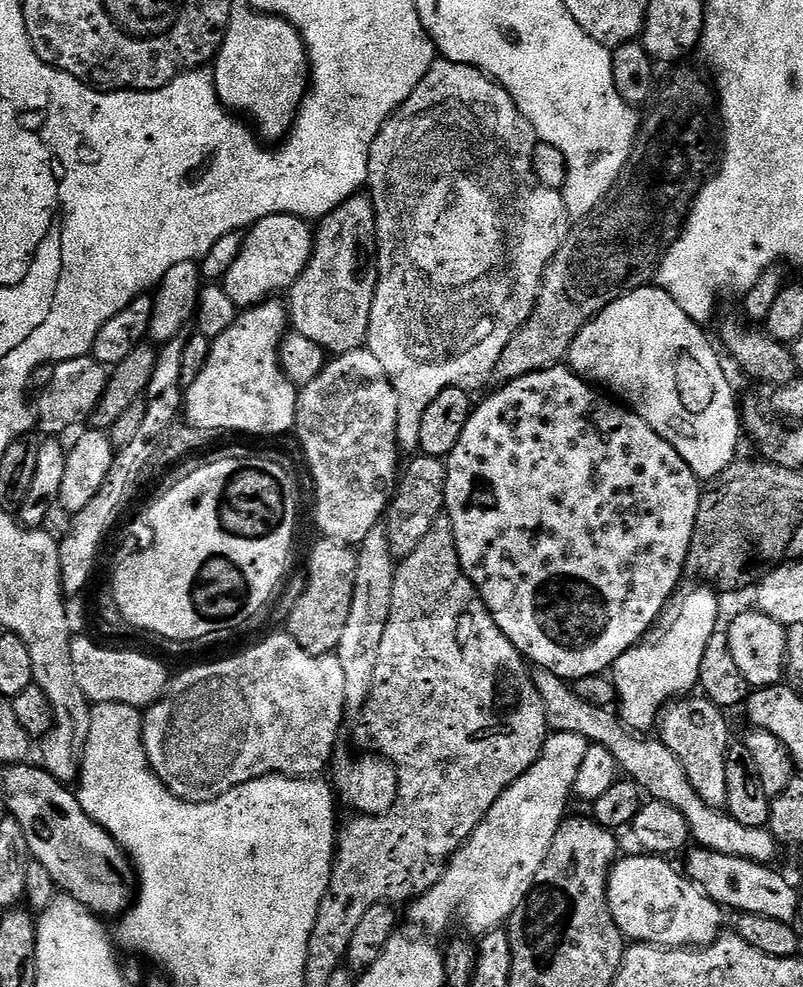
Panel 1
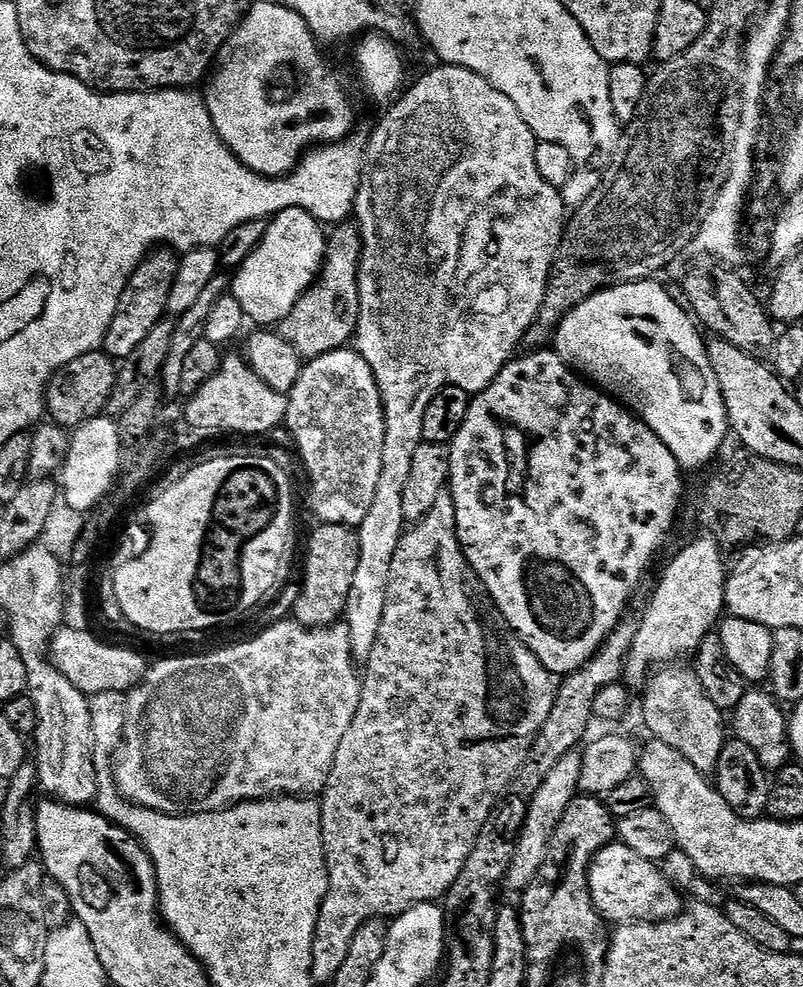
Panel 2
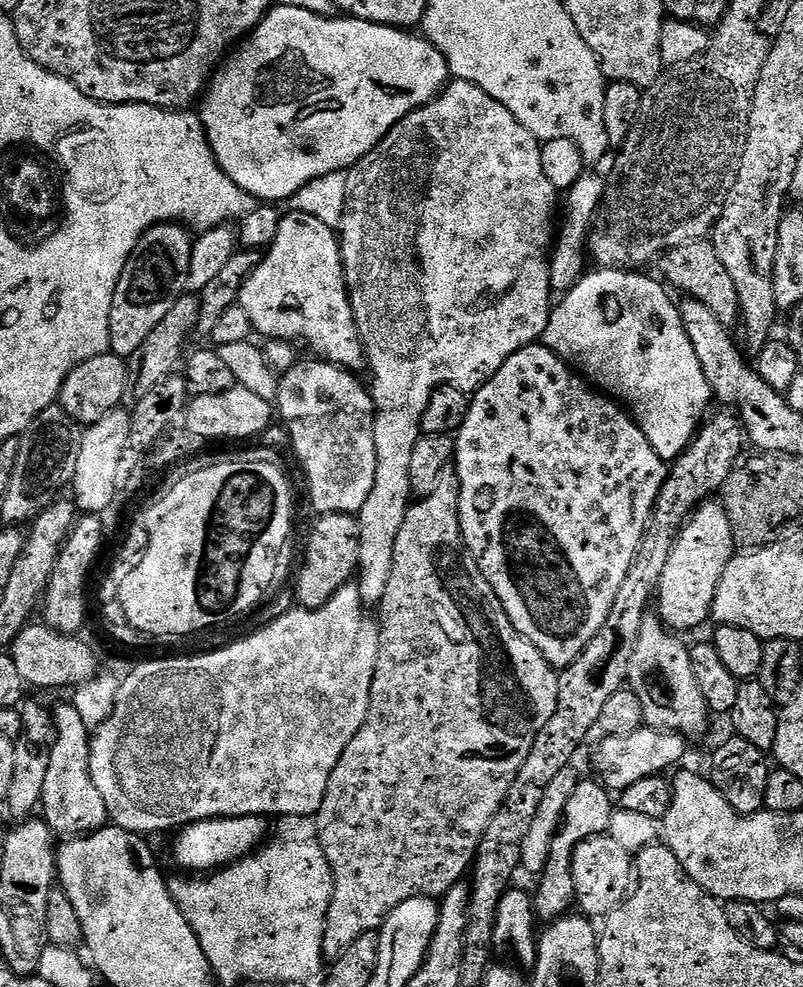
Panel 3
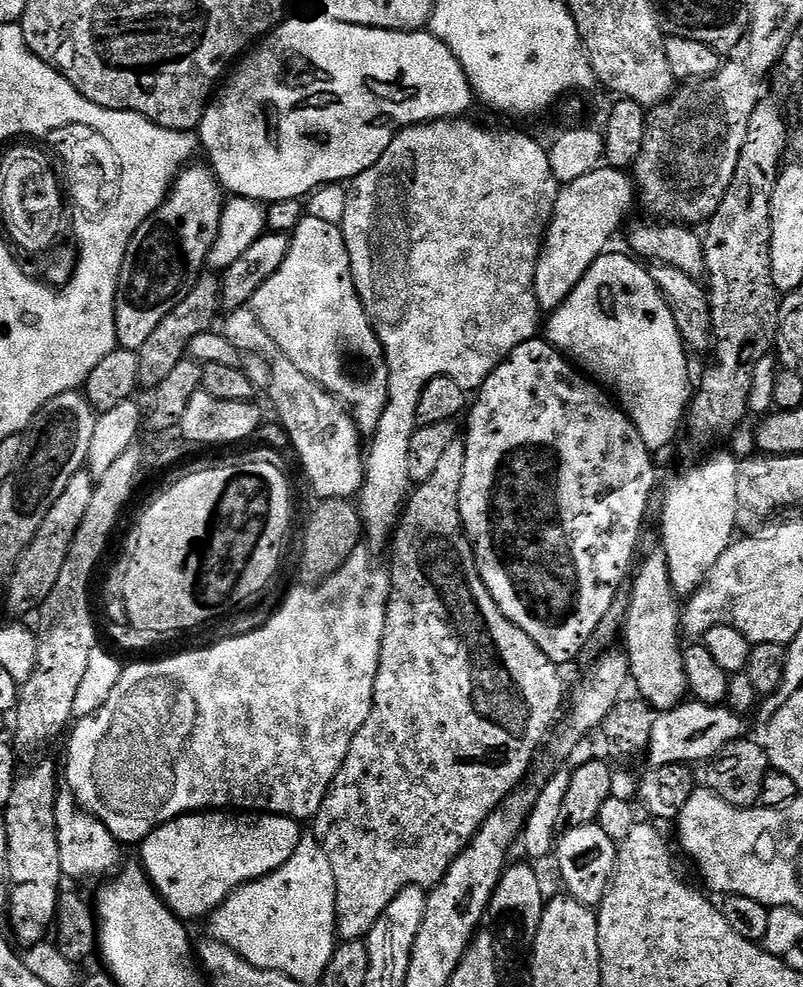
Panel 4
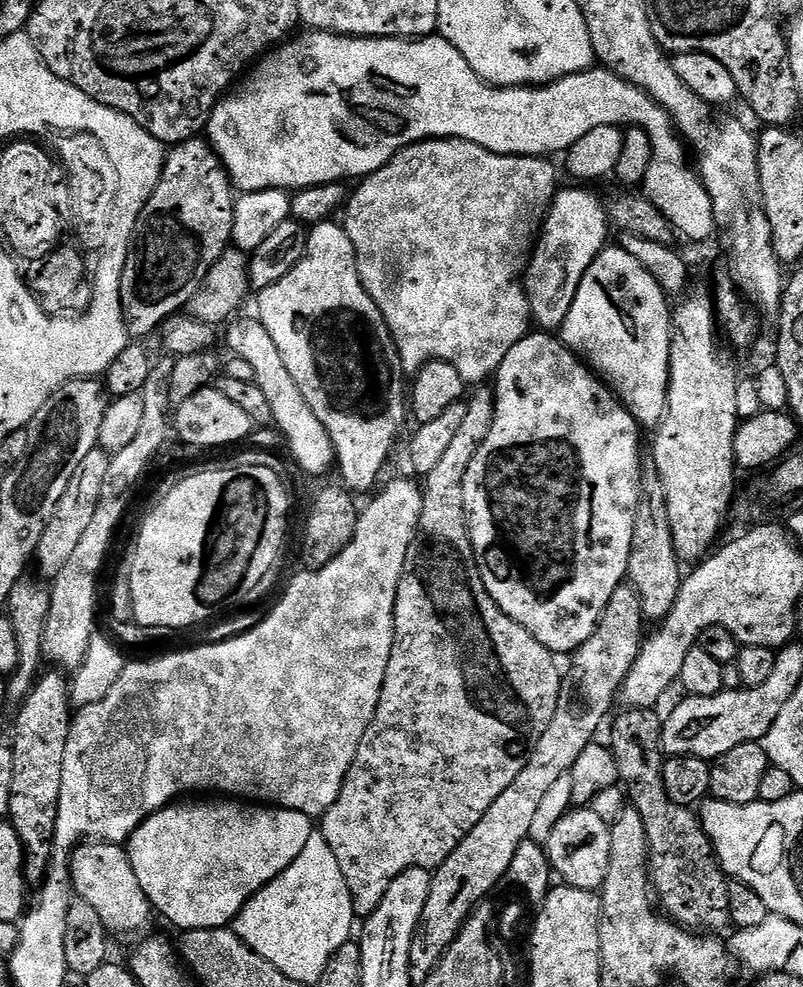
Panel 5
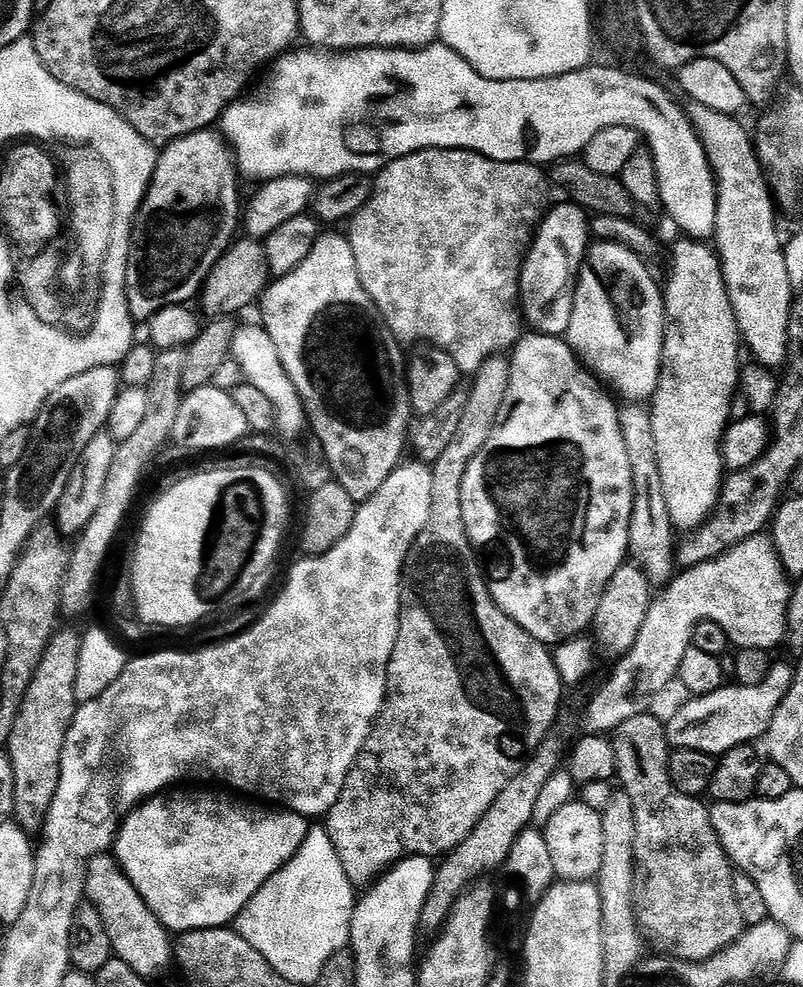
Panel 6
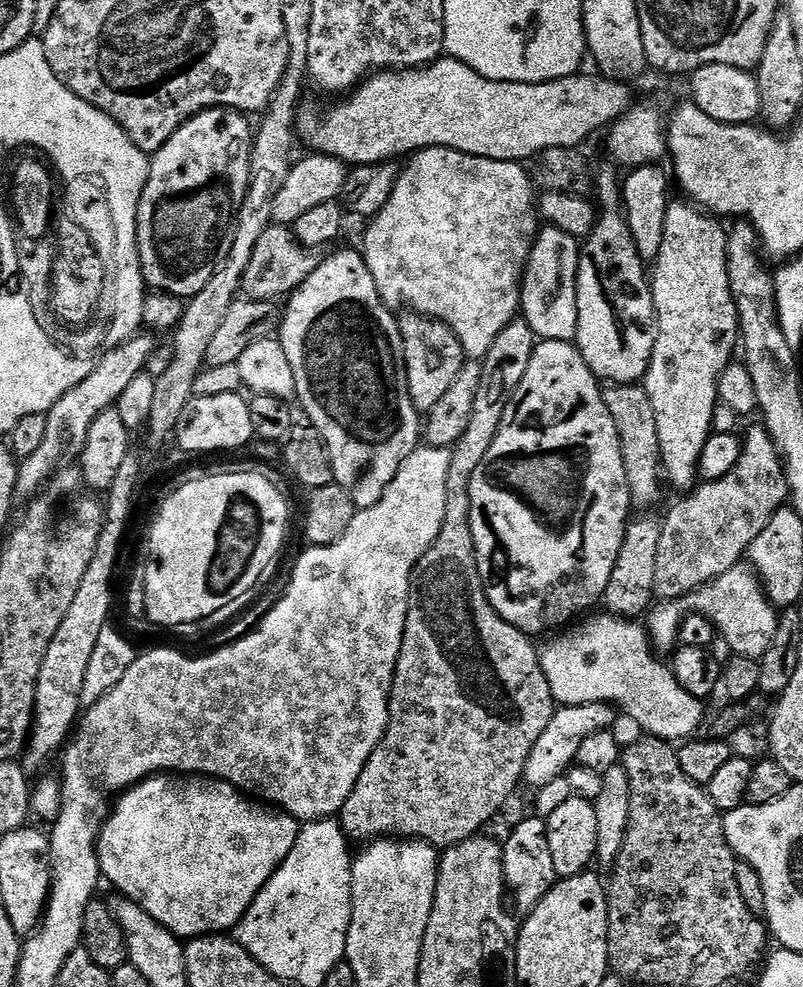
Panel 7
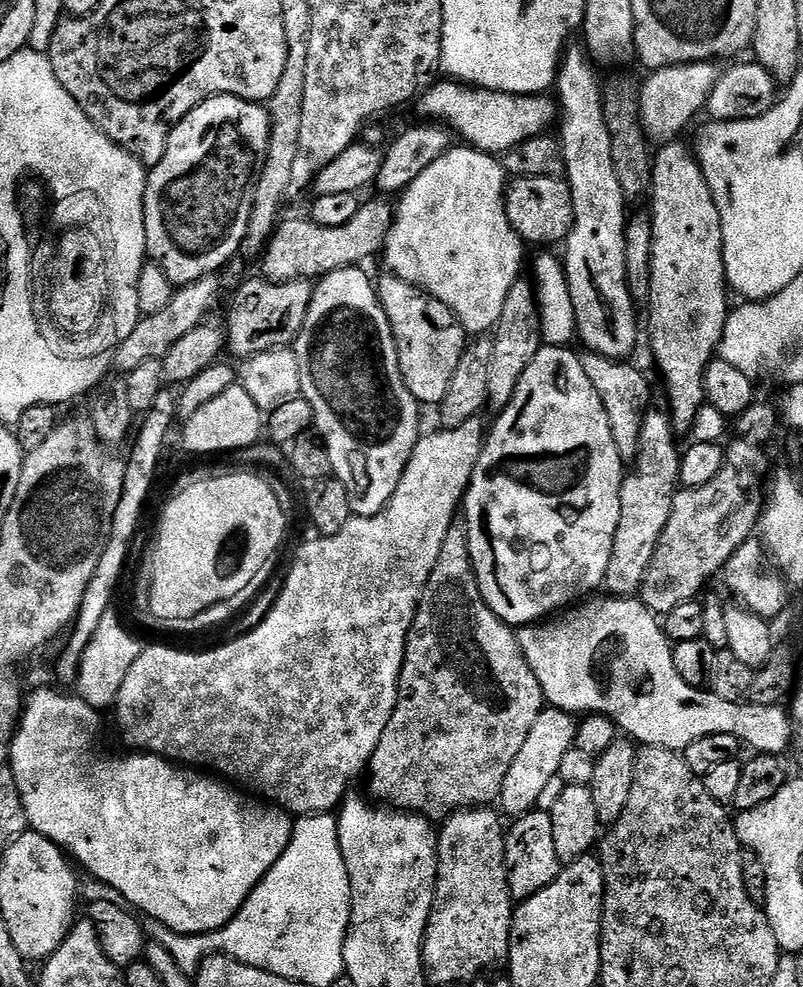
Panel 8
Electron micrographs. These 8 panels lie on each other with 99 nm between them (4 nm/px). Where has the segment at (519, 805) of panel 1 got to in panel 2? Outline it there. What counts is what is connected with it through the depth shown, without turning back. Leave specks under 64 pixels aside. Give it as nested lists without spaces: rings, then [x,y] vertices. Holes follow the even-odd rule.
[[[574,751],[566,754],[562,762],[558,762],[554,774],[550,774],[550,778],[542,782],[538,794],[534,794],[531,804],[528,805],[528,821],[524,832],[520,835],[520,843],[516,845],[516,857],[508,871],[507,887],[517,888],[517,890],[527,888],[538,874],[538,870],[544,865],[544,859],[548,856],[550,838],[558,822],[562,822],[562,814],[566,814],[570,802],[580,792],[578,774],[582,774],[582,762],[580,752]]]

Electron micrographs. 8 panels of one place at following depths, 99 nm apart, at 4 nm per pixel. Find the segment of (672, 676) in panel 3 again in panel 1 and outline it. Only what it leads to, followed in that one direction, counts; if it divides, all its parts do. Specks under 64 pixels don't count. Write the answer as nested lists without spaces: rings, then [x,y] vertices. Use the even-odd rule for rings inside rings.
[[[692,694],[687,698],[673,700],[664,709],[658,721],[658,736],[664,741],[666,747],[682,762],[682,770],[686,770],[686,778],[690,778],[690,784],[700,798],[711,808],[727,809],[727,784],[726,784],[726,754],[730,747],[728,740],[728,720],[725,713],[717,704],[712,704],[700,694]]]

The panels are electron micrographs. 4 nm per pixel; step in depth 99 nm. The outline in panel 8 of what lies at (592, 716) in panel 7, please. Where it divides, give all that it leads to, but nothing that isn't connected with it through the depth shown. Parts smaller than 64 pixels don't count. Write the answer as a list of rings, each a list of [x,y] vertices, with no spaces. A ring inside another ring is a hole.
[[[548,706],[538,714],[534,726],[530,726],[530,734],[526,734],[522,750],[518,750],[510,771],[506,773],[506,782],[502,782],[498,804],[505,813],[509,812],[509,817],[522,816],[536,808],[546,782],[560,774],[562,758],[566,758],[568,751],[575,745],[577,723],[573,713],[563,712],[560,708]]]

